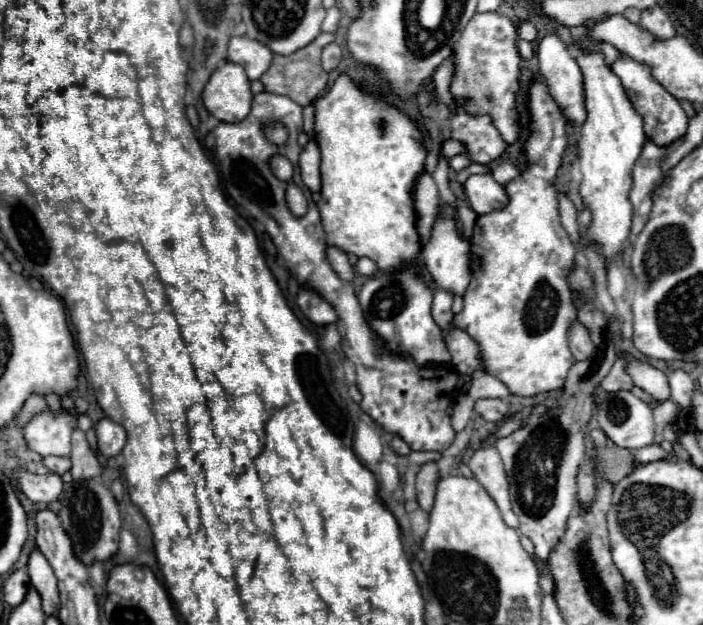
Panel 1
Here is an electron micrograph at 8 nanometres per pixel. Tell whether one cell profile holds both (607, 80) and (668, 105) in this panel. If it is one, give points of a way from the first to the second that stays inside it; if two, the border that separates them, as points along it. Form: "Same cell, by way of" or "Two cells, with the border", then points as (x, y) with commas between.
Two cells, with the border (611, 66), (612, 70), (621, 79), (624, 90), (627, 92), (627, 97), (631, 100), (635, 111), (643, 118), (643, 131), (648, 140)

